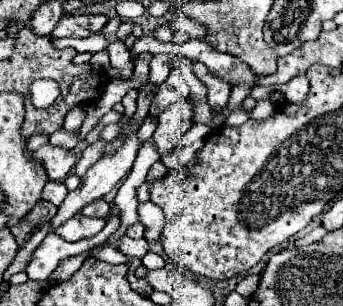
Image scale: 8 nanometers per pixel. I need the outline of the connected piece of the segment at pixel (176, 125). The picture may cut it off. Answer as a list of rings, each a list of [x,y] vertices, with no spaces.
[[[181,99],[177,103],[171,103],[161,115],[157,115],[157,129],[151,139],[161,155],[167,155],[177,147],[179,139],[189,129],[191,119],[193,119],[191,99]]]

